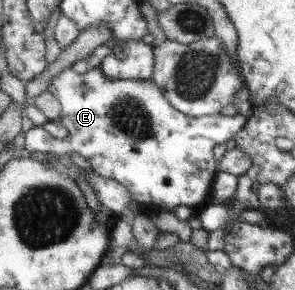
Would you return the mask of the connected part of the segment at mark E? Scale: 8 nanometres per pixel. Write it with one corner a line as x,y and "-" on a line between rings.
69,68
59,72
51,82
47,93
60,104
60,121
68,131
65,145
61,141
53,141
51,145
37,145
39,133
25,132
24,147
29,154
42,156
52,154
63,156
65,153
81,155
96,175
103,179
113,179
129,190
129,197
136,203
157,205
163,212
168,212
177,205
193,207
206,203
207,195
216,175
216,161
213,159
214,145
225,143
241,129
247,118
241,115
225,117
223,115
205,115
189,117
176,111
161,95
151,80
135,78
107,80
101,74
101,68
93,68
85,74
73,73

